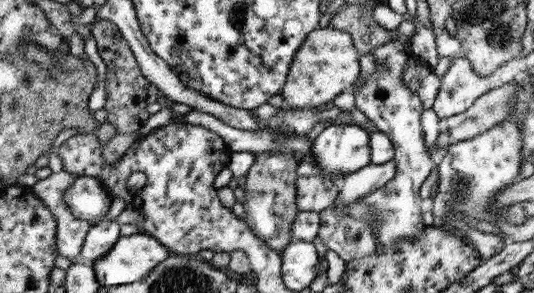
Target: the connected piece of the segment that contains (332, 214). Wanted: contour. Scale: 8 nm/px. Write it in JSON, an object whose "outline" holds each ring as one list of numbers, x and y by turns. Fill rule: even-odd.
{"outline":[[402,38,386,42,372,52,376,58,376,70,355,95,355,105,376,126,377,132,388,135,392,141,396,176,388,184,372,190,372,193,348,207,333,205,319,213,321,226,318,236,326,249,334,251,345,262,373,255,379,245,383,246,383,250,399,252,396,247,399,241,416,240,424,235,427,225,424,224,420,208,424,201,419,191,437,166,437,163,430,160,425,147,421,126,421,113,425,109,416,92,412,92,401,80,412,53,410,45]]}

